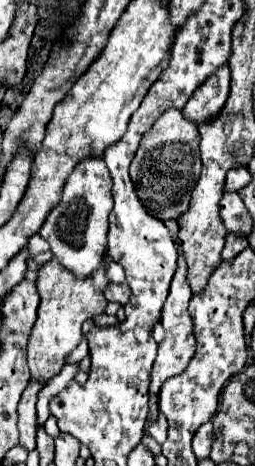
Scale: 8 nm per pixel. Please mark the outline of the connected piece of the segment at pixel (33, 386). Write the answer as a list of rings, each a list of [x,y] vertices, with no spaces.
[[[31,380],[21,396],[21,402],[19,402],[19,432],[21,432],[21,438],[19,438],[19,444],[25,446],[27,450],[35,450],[35,402],[37,402],[37,392],[41,390],[41,384],[37,380]]]

